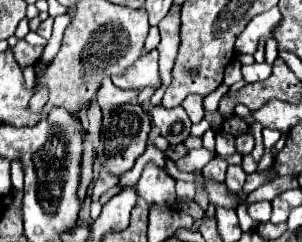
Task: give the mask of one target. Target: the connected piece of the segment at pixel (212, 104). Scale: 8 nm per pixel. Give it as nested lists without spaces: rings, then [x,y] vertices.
[[[222,83],[215,91],[207,95],[204,99],[204,108],[207,111],[216,111],[223,96],[229,91],[229,87]]]

